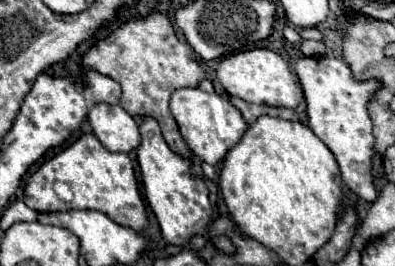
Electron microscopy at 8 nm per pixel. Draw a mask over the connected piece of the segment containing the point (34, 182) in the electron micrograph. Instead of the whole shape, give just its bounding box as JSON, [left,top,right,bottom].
[23,133,147,231]

